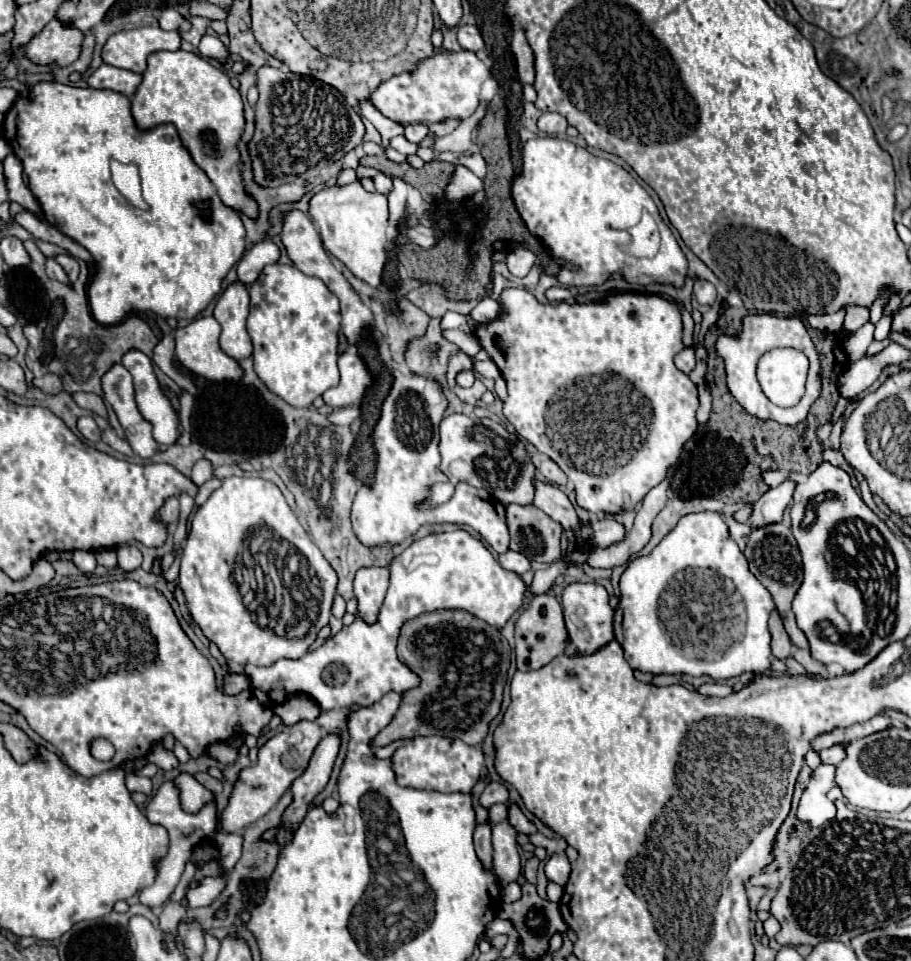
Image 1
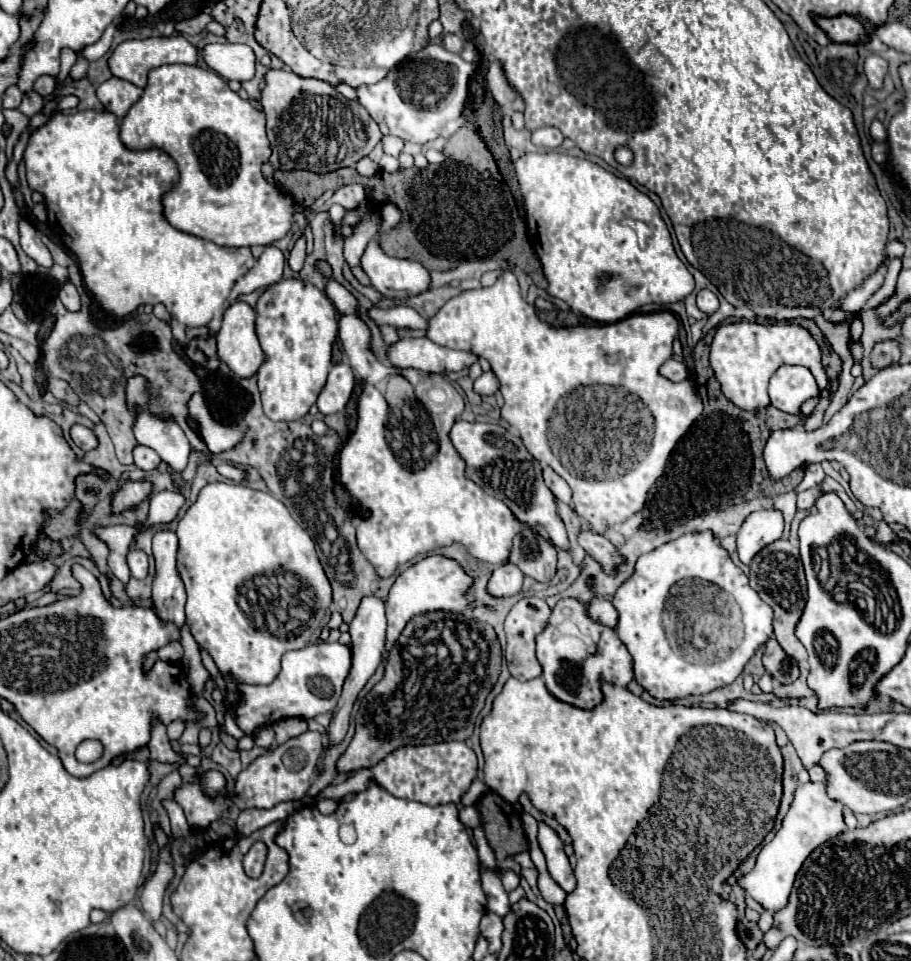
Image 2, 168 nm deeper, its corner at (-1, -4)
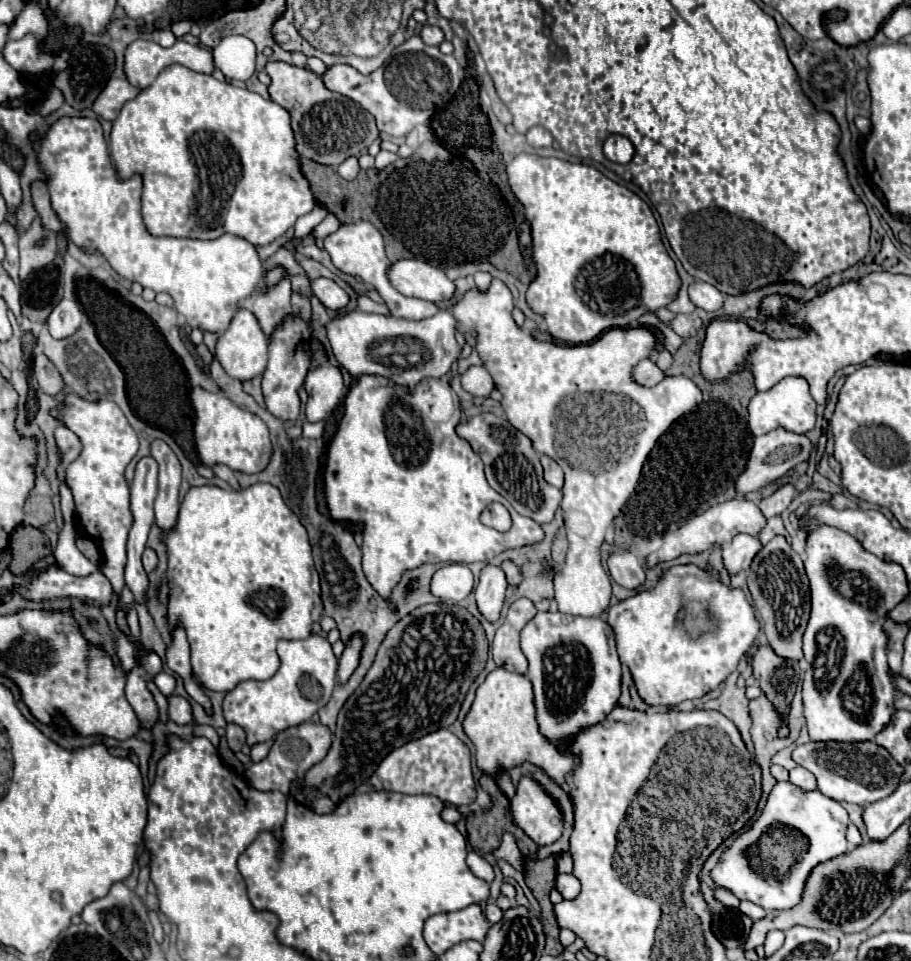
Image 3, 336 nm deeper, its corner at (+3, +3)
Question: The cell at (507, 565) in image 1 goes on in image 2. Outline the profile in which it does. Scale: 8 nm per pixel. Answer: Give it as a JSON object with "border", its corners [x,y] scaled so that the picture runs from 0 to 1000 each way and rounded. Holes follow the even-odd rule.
{"border":[[[551,586],[549,590],[542,592],[536,615],[544,621],[555,621],[555,619],[564,619],[571,615],[575,605],[573,594],[569,594],[569,590],[564,590],[562,586]]]}

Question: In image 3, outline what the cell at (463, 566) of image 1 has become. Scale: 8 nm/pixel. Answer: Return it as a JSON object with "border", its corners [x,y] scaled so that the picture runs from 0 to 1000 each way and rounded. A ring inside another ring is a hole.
{"border":[[[340,660],[336,666],[307,666],[305,681],[310,691],[299,706],[288,710],[270,708],[246,726],[246,747],[270,762],[272,776],[292,772],[312,758],[340,749],[342,743],[360,733],[369,712],[371,687],[358,664]]]}

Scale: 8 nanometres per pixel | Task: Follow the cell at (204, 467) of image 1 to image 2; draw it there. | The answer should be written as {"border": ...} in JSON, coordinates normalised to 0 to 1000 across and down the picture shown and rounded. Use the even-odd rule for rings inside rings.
{"border":[[[176,511],[165,519],[165,534],[160,538],[160,542],[156,544],[154,550],[147,550],[149,555],[156,555],[169,546],[184,546],[187,542],[191,542],[195,538],[198,528],[202,525],[202,515],[193,513],[193,511]]]}

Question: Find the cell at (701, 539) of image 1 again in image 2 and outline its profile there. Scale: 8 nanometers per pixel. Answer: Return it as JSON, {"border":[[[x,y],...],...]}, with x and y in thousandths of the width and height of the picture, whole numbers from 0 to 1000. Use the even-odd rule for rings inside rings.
{"border":[[[782,553],[751,555],[744,561],[700,580],[694,600],[678,611],[672,627],[678,634],[676,659],[696,688],[696,707],[720,727],[740,729],[806,711],[817,692],[830,682],[832,673],[839,673],[847,661],[847,632],[839,627],[834,619],[821,609],[821,600],[801,582],[799,573],[788,565]],[[740,609],[753,611],[753,621],[777,621],[777,625],[786,625],[786,611],[793,611],[795,617],[806,621],[817,644],[817,665],[795,688],[757,690],[749,682],[740,680],[753,677],[751,667],[749,675],[744,671],[744,655],[740,655],[733,644],[727,644],[731,623]]]}

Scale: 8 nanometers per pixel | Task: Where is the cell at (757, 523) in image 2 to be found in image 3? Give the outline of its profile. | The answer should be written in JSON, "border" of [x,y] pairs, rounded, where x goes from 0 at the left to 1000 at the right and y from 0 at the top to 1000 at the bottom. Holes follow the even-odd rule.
{"border":[[[810,556],[801,566],[793,570],[793,585],[801,599],[808,599],[812,593],[821,593],[823,585],[836,570],[834,562],[823,556]]]}

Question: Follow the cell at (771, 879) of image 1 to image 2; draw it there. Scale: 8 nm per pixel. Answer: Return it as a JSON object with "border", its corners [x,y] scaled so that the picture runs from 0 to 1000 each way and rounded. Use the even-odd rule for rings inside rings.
{"border":[[[889,813],[885,817],[878,817],[874,821],[874,827],[872,827],[872,834],[867,838],[867,844],[865,844],[865,848],[863,848],[863,852],[858,856],[858,863],[832,888],[828,906],[812,915],[812,921],[819,925],[819,929],[823,933],[828,933],[834,942],[839,942],[845,950],[858,946],[865,940],[867,925],[872,921],[874,908],[876,908],[878,900],[883,898],[883,894],[896,881],[900,881],[905,875],[909,875],[915,869],[926,865],[924,846],[926,846],[926,838],[909,829],[905,815]]]}

